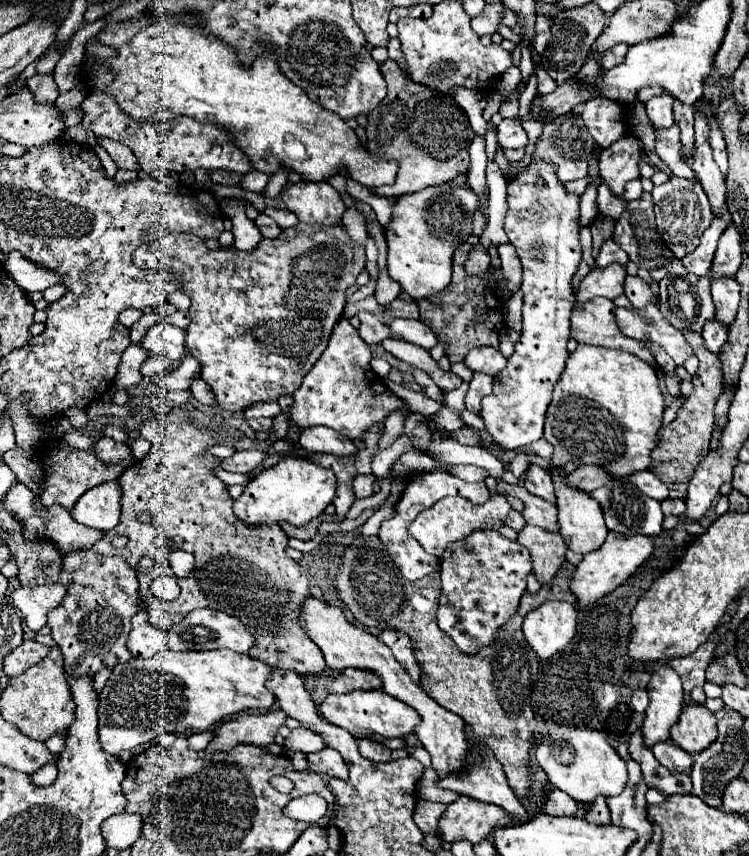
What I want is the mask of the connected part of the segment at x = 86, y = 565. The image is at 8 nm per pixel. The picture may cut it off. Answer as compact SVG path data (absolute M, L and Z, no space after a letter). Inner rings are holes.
M74 549L62 555L60 583L66 585L66 595L48 613L48 627L64 653L66 669L74 669L76 675L94 675L102 667L128 661L132 657L126 645L130 619L140 599L136 571L122 557L102 557L92 549ZM76 661L80 661L78 667L74 667Z

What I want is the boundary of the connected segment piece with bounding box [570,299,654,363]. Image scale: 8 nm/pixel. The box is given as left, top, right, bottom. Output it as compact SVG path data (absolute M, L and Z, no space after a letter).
M592 299L582 307L574 307L574 313L570 317L570 337L574 337L578 343L636 353L646 363L654 361L654 355L640 341L626 337L618 329L614 303L608 299Z

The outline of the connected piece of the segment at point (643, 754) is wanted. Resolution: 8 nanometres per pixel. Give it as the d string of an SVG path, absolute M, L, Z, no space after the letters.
M638 729L632 737L630 737L630 755L636 763L640 763L642 773L644 773L644 781L648 787L658 789L664 795L672 795L672 793L690 793L692 791L692 781L688 775L684 773L672 773L666 767L662 767L654 753L644 745L644 735L642 729Z

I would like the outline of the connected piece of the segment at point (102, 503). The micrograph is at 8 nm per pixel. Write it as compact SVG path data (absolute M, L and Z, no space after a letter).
M106 481L94 489L88 489L76 501L70 515L82 525L110 531L120 521L120 497L122 491L118 481Z

